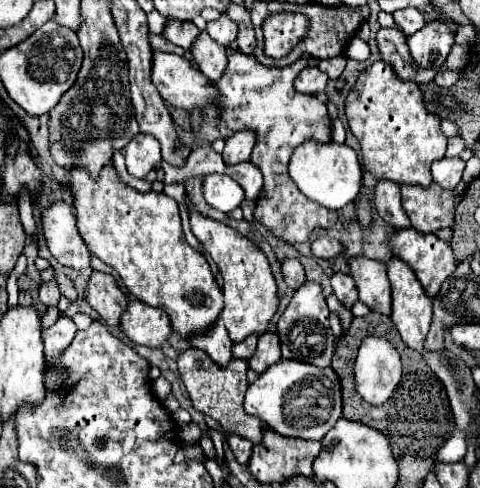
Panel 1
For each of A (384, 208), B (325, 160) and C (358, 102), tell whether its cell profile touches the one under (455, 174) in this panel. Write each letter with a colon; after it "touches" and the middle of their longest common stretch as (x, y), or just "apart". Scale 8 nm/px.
A: apart
B: apart
C: touches (431, 165)

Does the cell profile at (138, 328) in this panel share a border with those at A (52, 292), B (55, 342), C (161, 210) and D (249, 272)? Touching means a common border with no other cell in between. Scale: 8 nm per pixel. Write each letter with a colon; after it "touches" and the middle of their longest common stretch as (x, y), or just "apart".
A: apart
B: apart
C: touches (155, 307)
D: apart

